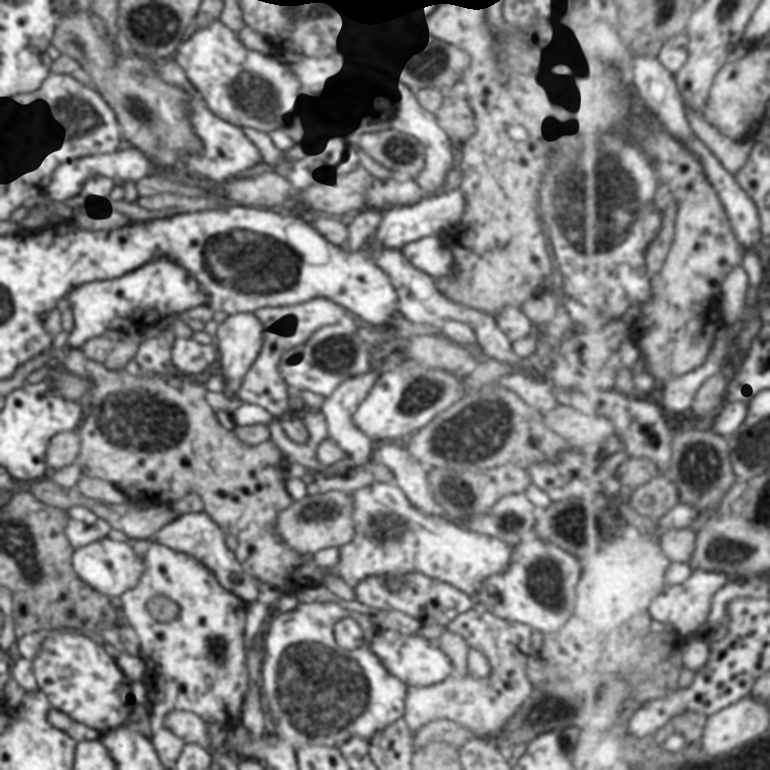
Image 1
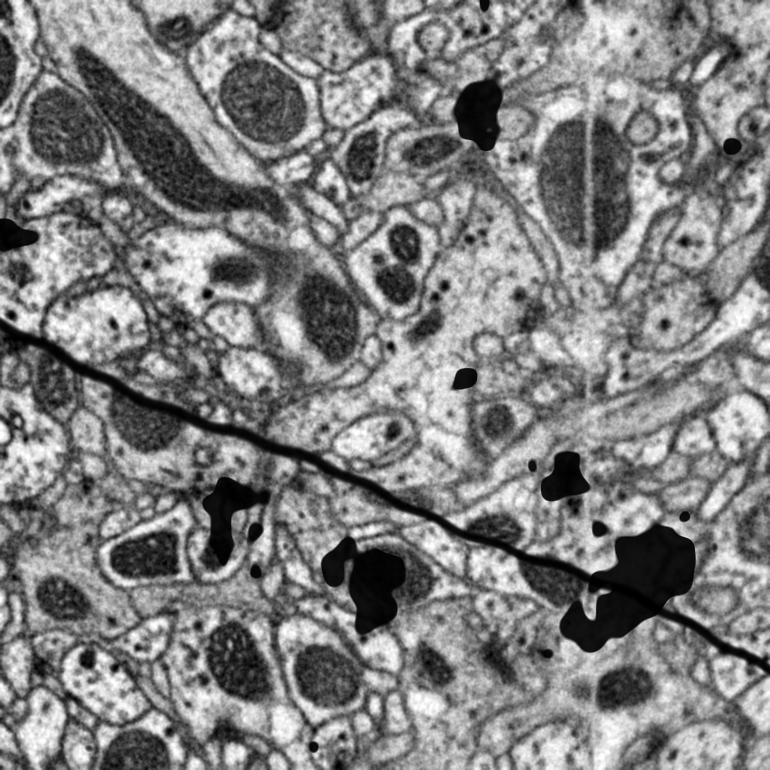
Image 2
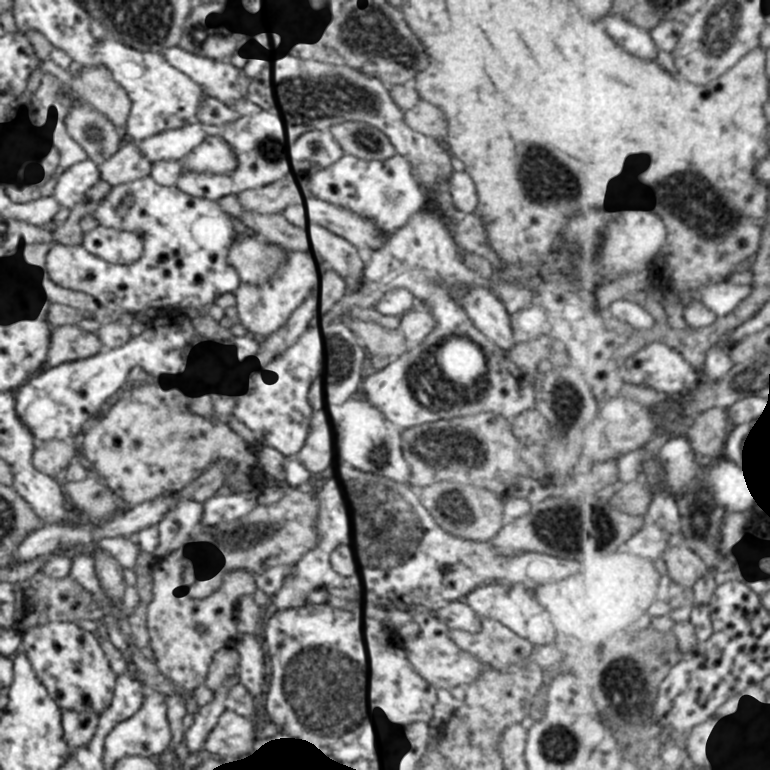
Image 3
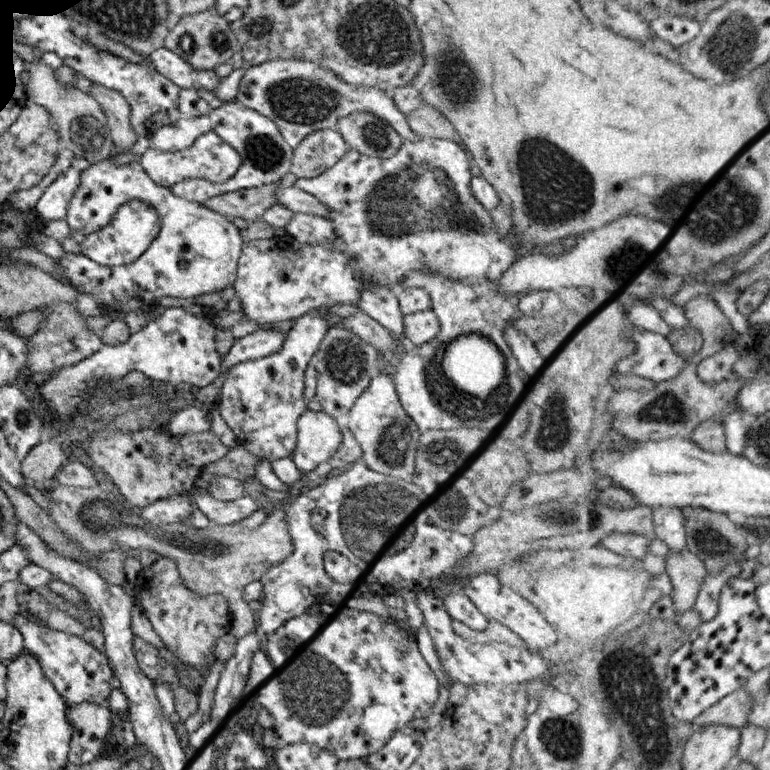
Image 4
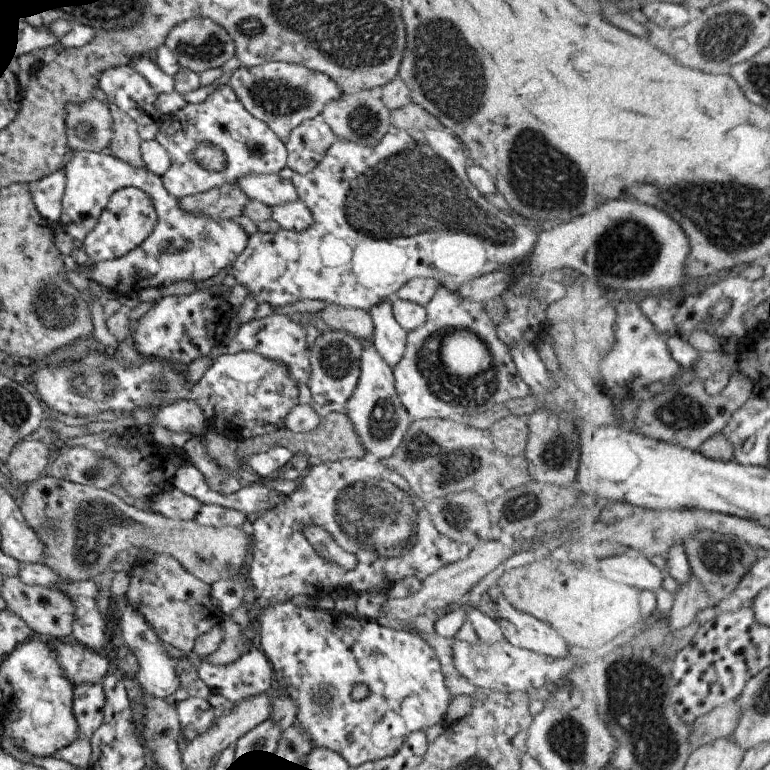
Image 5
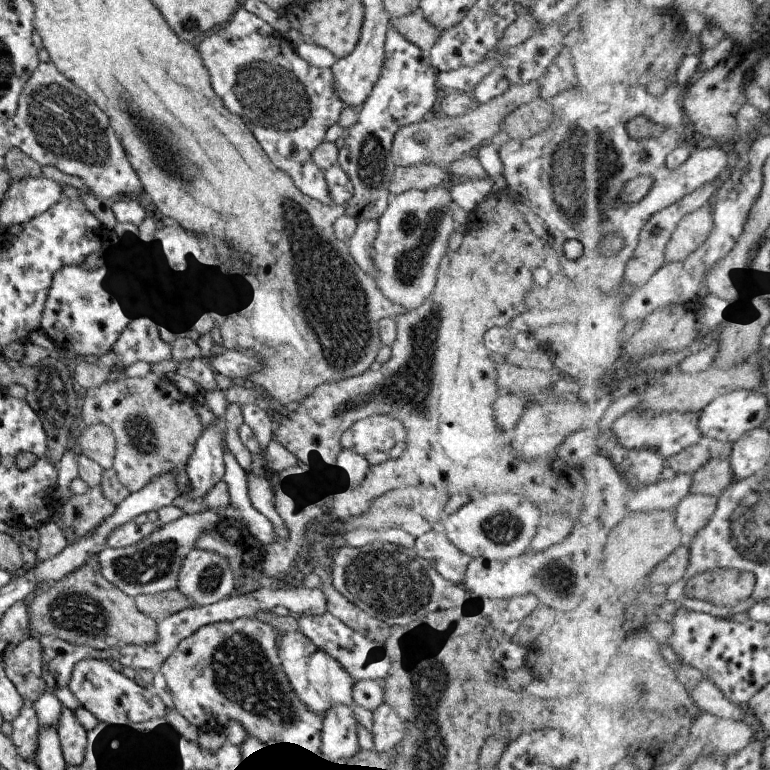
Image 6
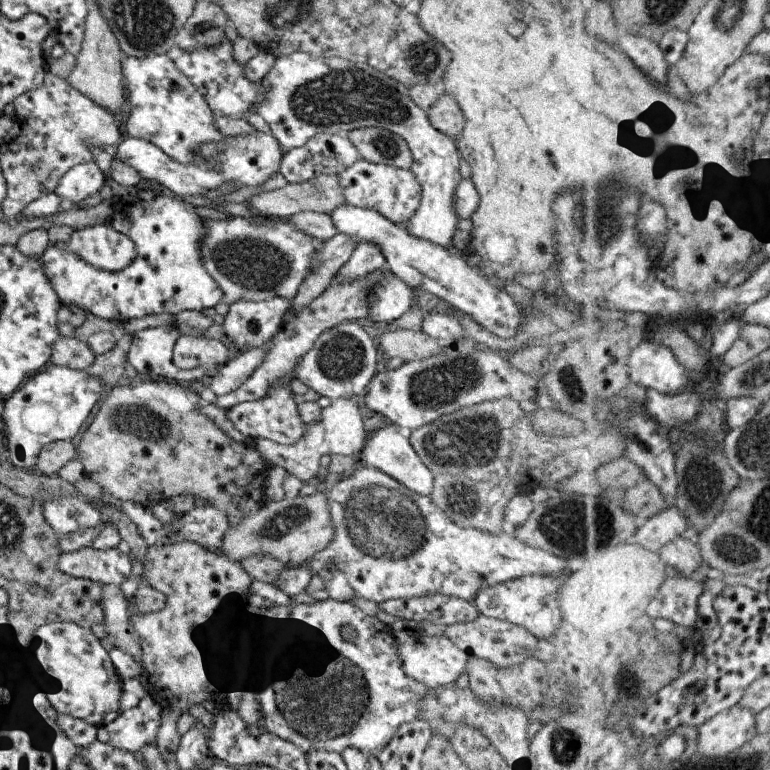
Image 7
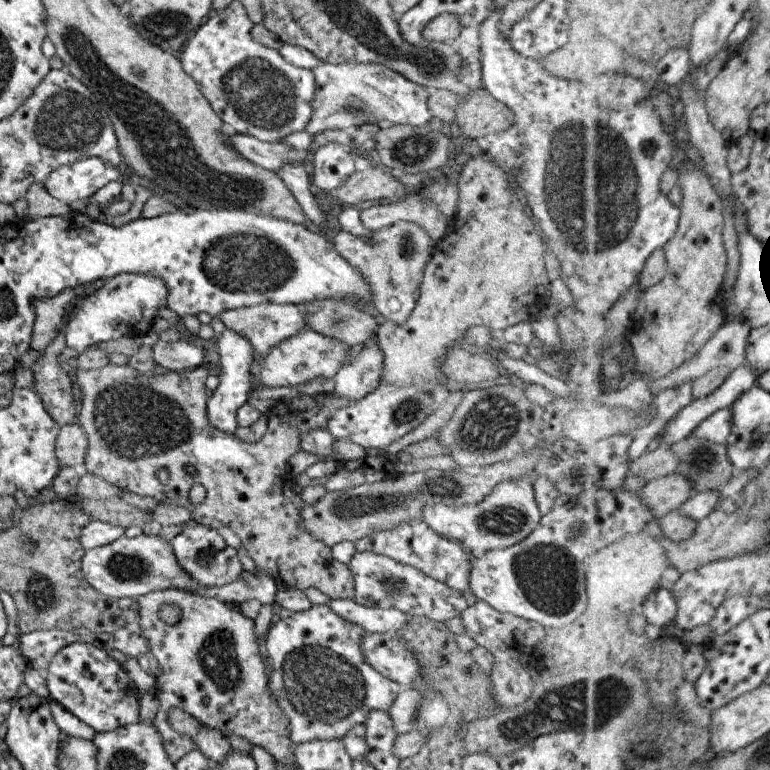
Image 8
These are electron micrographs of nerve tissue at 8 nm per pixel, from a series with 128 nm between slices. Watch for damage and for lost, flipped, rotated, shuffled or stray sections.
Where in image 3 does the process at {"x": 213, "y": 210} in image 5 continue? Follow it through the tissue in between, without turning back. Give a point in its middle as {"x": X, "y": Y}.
{"x": 275, "y": 199}

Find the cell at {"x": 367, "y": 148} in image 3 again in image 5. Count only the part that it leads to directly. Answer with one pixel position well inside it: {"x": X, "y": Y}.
{"x": 359, "y": 118}

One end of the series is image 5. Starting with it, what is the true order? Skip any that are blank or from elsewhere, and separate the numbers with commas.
5, 4, 3, 7, 1, 8, 2, 6

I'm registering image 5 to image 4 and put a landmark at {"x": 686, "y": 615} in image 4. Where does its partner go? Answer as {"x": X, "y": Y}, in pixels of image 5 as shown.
{"x": 690, "y": 619}

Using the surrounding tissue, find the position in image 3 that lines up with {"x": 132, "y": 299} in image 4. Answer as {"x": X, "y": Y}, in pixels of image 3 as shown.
{"x": 136, "y": 295}

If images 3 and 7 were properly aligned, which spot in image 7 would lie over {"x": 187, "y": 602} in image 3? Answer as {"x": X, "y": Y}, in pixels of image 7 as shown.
{"x": 181, "y": 603}

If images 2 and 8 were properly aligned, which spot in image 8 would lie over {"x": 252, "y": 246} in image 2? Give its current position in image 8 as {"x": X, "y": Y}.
{"x": 256, "y": 238}

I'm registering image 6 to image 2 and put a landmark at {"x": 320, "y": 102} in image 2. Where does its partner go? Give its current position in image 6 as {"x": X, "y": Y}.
{"x": 323, "y": 94}

